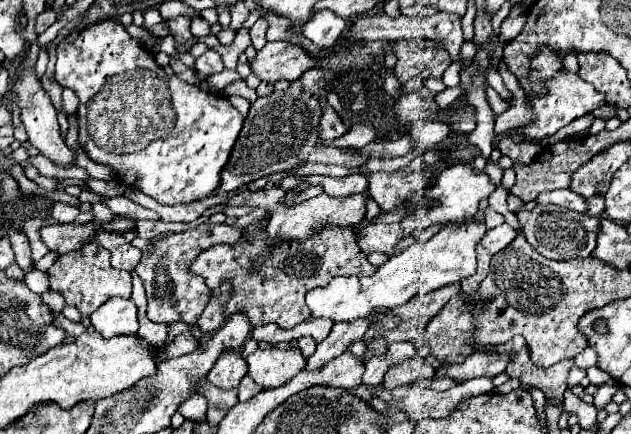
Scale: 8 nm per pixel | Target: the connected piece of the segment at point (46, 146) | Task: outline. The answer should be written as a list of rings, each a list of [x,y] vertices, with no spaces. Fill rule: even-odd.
[[[24,71],[22,77],[20,77],[20,83],[18,83],[18,89],[16,89],[16,95],[18,95],[18,105],[22,109],[22,123],[26,127],[26,133],[28,133],[28,141],[44,155],[48,157],[56,167],[72,167],[76,165],[76,153],[64,143],[62,135],[60,135],[60,125],[56,121],[56,109],[54,105],[50,103],[50,97],[44,93],[40,81],[36,79],[34,71]]]

